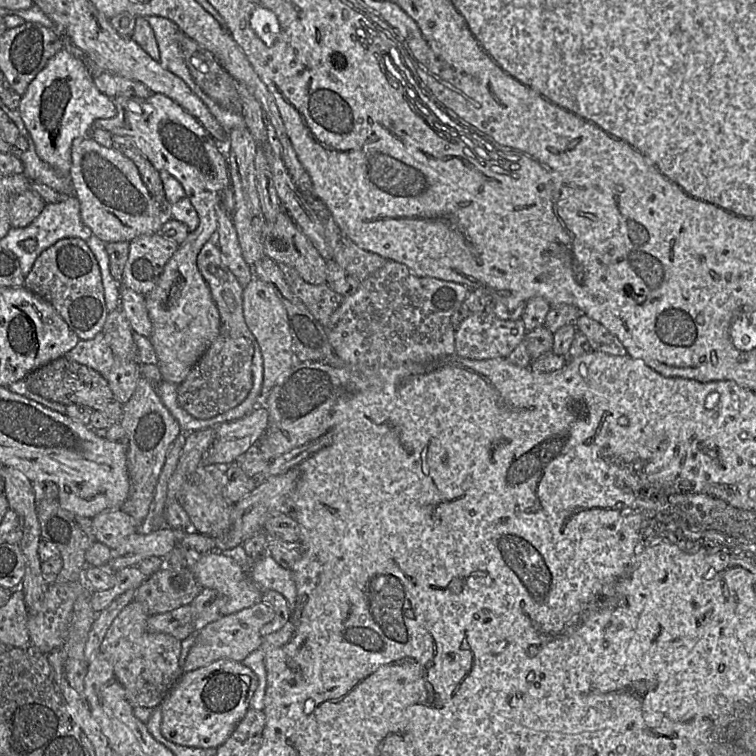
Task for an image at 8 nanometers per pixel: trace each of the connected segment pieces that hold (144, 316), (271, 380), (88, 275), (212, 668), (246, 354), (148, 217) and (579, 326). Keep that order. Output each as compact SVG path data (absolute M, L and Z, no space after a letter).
M120 286L120 296L120 308L125 314L132 331L150 338L151 320L146 307L146 296L124 286Z
M255 275L243 290L242 304L245 323L261 350L263 382L260 396L261 399L266 399L277 381L297 362L292 350L292 336L287 312L274 289Z
M65 238L44 250L35 260L25 278L24 288L49 302L80 340L92 340L103 332L109 310L106 306L101 271L98 262L86 241L79 238Z
M220 659L185 672L160 704L161 733L180 746L217 748L231 735L250 708L258 686L257 676L241 662Z
M220 320L219 335L178 386L178 404L192 417L201 420L214 418L237 407L253 387L253 355L254 347L249 340L223 335Z
M90 136L75 139L71 149L69 178L73 195L80 203L82 222L104 243L131 242L135 238L158 233L163 225L159 208L144 185L135 164L113 148L106 148Z
M580 315L574 322L576 332L581 332L589 341L591 351L624 356L627 351L620 340L599 322Z

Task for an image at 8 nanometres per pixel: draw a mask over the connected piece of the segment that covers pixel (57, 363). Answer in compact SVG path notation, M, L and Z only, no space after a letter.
M65 357L51 361L33 372L24 379L29 391L48 401L64 406L82 405L102 413L112 423L117 423L123 413L123 404L116 400L107 381L97 371L70 361Z

